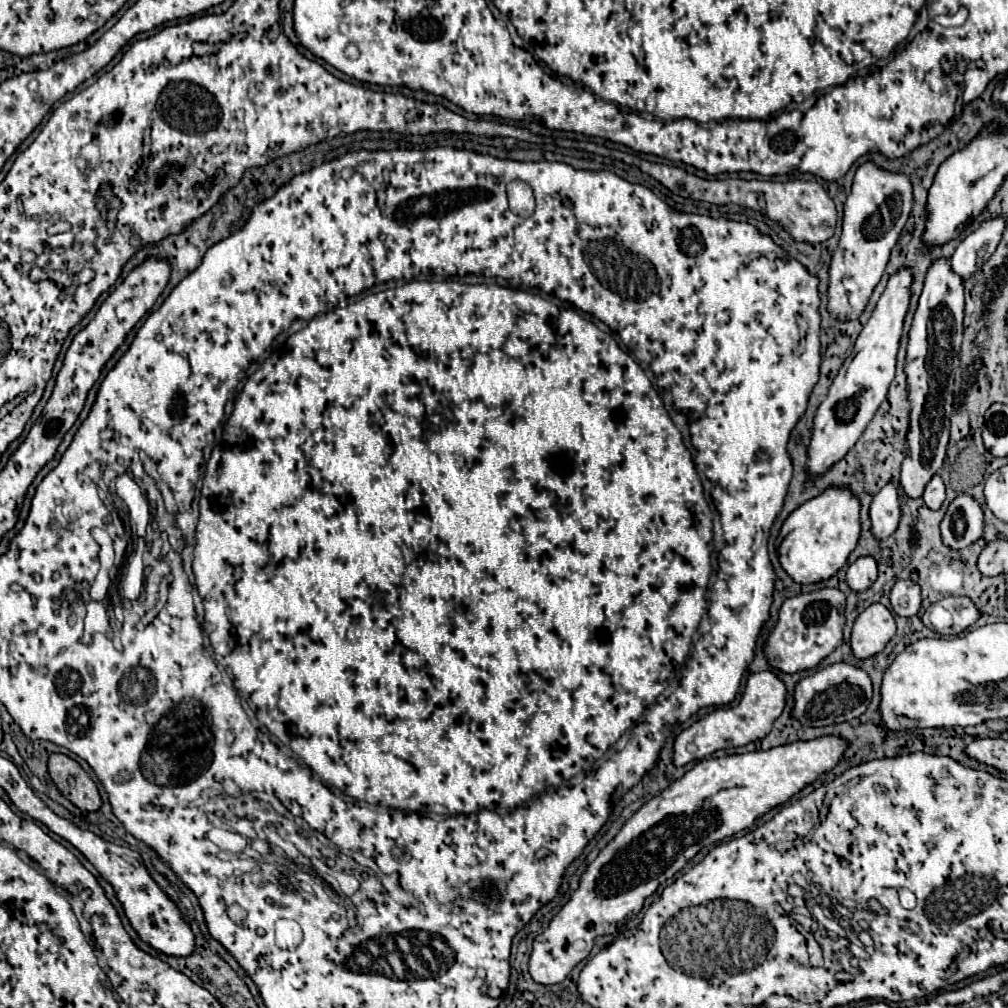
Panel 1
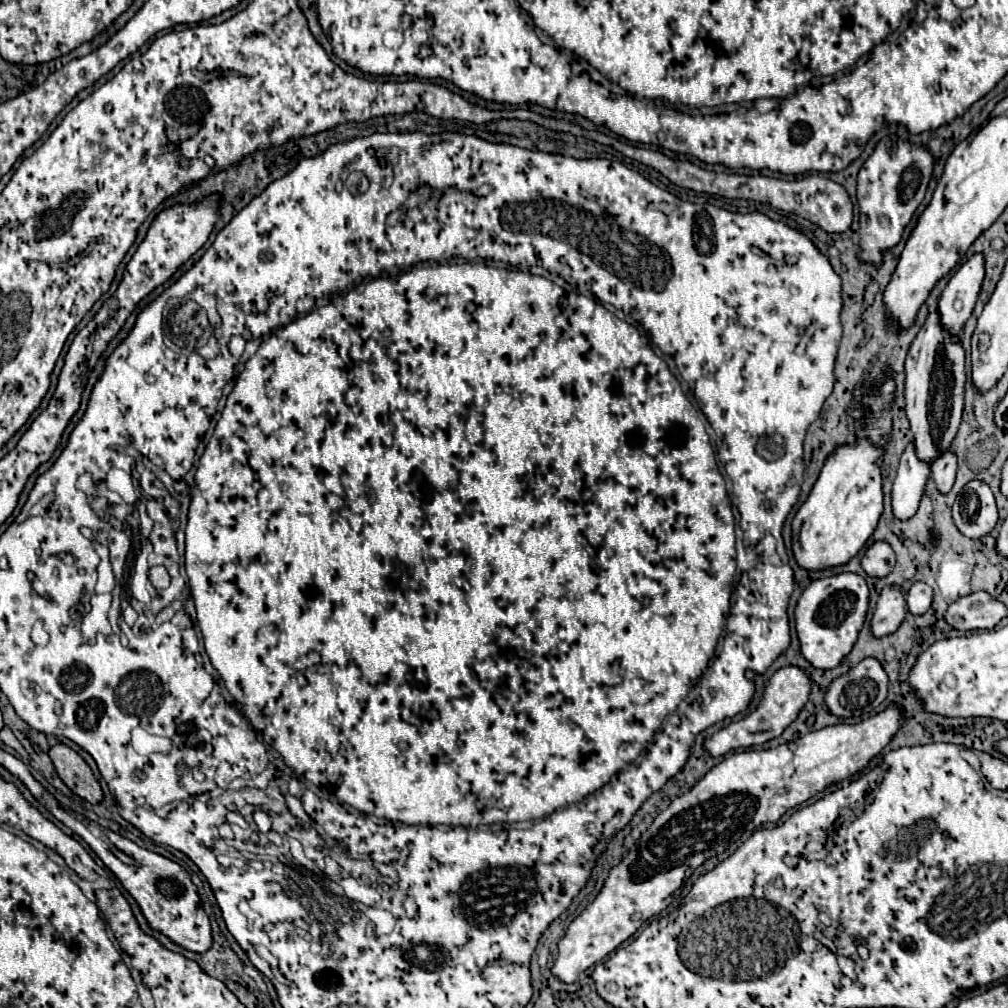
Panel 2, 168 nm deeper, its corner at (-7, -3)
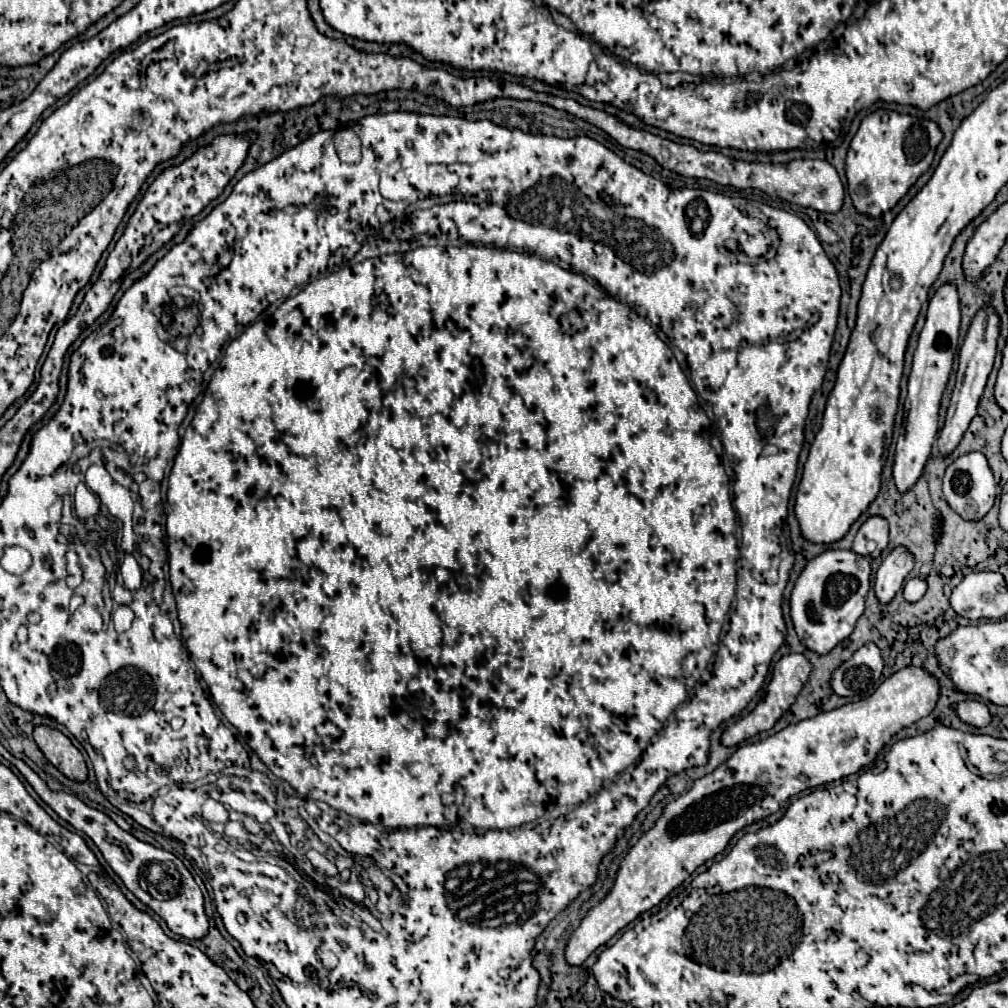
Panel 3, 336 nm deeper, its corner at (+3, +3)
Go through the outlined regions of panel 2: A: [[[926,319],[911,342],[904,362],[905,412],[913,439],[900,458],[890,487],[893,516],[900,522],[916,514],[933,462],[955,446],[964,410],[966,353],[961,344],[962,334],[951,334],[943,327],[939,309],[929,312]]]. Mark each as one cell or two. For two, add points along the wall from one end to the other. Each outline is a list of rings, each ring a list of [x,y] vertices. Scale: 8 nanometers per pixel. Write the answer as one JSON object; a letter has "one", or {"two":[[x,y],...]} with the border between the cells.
{"A":{"two":[[913,443],[915,454],[929,467]]}}

